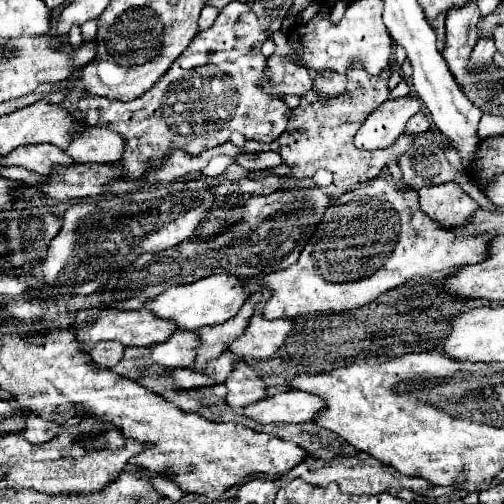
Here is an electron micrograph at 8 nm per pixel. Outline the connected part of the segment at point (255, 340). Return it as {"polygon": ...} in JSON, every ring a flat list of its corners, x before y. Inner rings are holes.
{"polygon":[[264,303,250,319,250,327,246,327,244,335,240,335,228,349,238,357,254,357,254,359,270,359,280,345,284,345,286,337,294,329,294,319,266,319]]}

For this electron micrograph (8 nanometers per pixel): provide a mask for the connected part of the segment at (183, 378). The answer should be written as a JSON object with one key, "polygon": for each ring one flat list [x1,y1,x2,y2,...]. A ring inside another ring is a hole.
{"polygon":[[178,369,172,371,172,379,176,381,178,387,182,389,196,389,196,387,210,387,216,381,208,375,204,375,202,371,190,371,190,369]]}

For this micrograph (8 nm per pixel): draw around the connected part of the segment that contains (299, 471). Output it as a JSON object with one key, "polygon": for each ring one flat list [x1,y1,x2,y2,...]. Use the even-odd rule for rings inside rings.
{"polygon":[[310,457,306,463,300,463,300,465,294,467,292,471,280,475,276,489,286,487,286,485,288,485,292,479,296,479,296,477,300,477,300,479,304,479,306,483,316,485,316,487,326,487,326,485,330,485,330,483,336,483,342,493,354,493,354,495,362,495,362,493,376,495,376,493,384,493,384,491,392,491,392,489,410,489,410,491,414,491,414,493,424,493,426,489,432,487,430,483,426,483,426,479,398,475,398,473,394,471,394,467,386,467,384,463,380,463,380,461,374,459,374,457,368,457,368,459,334,457,334,459,330,459,330,461,322,461,322,459,312,459,312,457]]}

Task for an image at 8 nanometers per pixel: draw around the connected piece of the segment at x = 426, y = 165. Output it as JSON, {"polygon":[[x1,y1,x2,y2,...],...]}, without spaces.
{"polygon":[[416,137,412,141,412,145,408,147,408,151,404,151,400,157,398,157,398,165,400,165,400,171,402,171,402,179,408,187,414,187,414,189,420,189,424,185,440,185,440,183,448,183,448,181,454,181,462,187,462,191,472,197,480,207,486,207,486,209,496,209,494,203,490,203,490,199,486,199,486,195,482,195,482,191,478,189,478,185,472,181,472,177,466,173,466,171,460,171,456,167,452,167,444,155,444,151,428,137]]}

